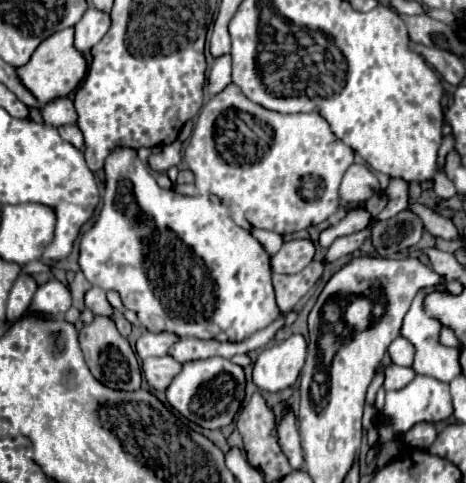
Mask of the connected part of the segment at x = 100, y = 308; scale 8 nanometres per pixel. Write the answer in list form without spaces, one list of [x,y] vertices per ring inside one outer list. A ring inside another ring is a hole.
[[[92,287],[90,291],[86,291],[84,303],[94,315],[110,315],[112,313],[112,307],[106,301],[106,291],[102,291],[100,287]]]

